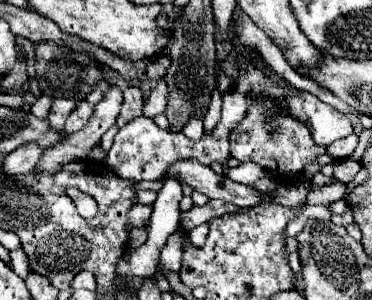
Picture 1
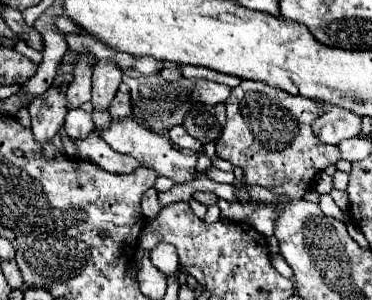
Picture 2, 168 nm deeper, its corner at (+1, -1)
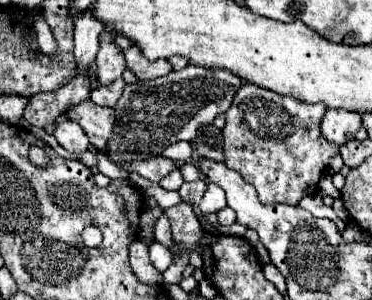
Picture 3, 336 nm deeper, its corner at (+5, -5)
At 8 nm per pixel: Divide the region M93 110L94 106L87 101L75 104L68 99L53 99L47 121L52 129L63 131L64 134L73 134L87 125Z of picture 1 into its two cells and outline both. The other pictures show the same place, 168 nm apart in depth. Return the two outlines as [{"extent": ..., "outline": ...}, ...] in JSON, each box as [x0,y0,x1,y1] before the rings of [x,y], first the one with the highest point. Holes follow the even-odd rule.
[{"extent":[47,99,77,131],"outline":[[[53,99],[53,104],[49,110],[47,121],[52,129],[64,131],[66,119],[77,106],[73,101],[68,99]]]},{"extent":[63,102,95,134],"outline":[[[79,102],[79,104],[74,107],[74,110],[72,110],[72,113],[68,115],[63,133],[73,134],[83,129],[84,125],[87,125],[88,120],[90,120],[93,110],[95,110],[95,108],[90,102]]]}]

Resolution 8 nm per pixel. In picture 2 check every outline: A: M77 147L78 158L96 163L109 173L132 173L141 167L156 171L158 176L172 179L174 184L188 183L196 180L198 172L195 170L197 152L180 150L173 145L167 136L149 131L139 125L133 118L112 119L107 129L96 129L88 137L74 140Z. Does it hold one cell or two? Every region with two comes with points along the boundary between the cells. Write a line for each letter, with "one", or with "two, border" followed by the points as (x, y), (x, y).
A: two, border (95, 133), (118, 152), (132, 155), (142, 166)

